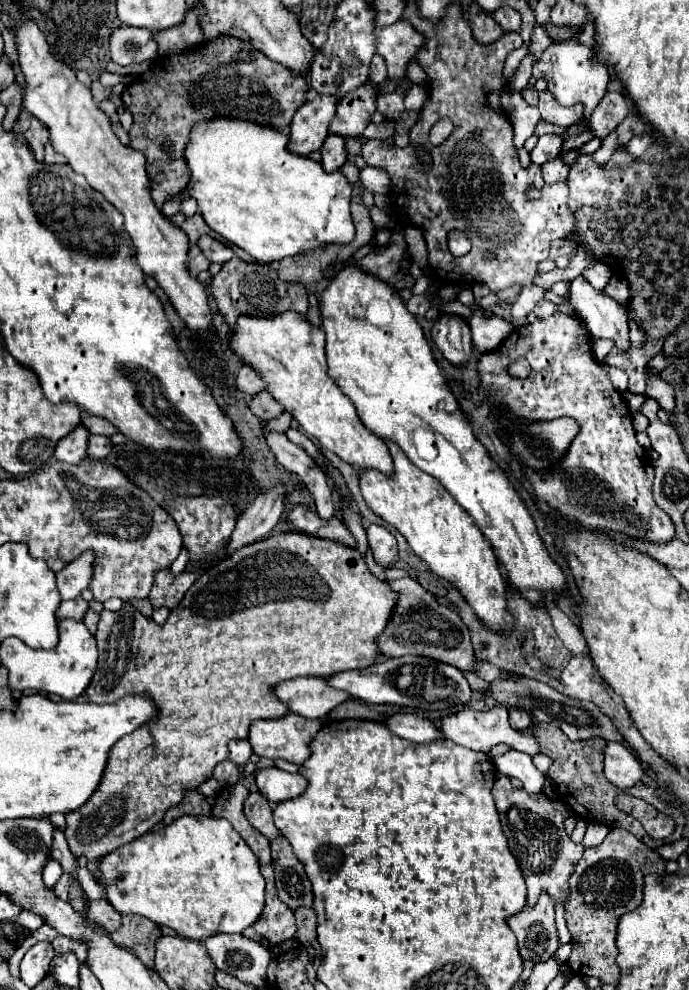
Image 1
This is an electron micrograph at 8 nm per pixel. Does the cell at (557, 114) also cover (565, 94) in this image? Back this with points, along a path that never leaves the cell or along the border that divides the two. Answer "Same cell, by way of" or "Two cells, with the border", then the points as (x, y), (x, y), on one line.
Two cells, with the border (548, 89), (554, 95), (554, 98), (562, 106), (570, 107), (573, 105), (582, 105), (583, 116)

